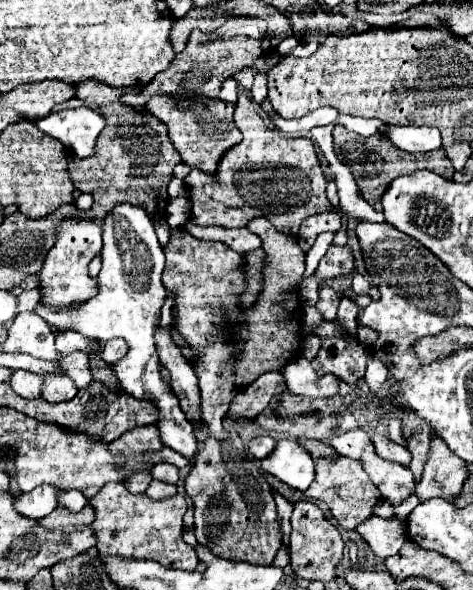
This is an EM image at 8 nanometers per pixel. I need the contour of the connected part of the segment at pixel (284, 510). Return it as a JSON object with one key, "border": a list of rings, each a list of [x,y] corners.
{"border":[[[273,493],[275,497],[275,503],[277,503],[277,515],[279,515],[279,523],[281,523],[281,533],[283,533],[283,543],[287,545],[289,541],[289,531],[291,531],[291,525],[289,525],[289,517],[291,517],[291,511],[293,511],[293,503],[287,501],[281,493]]]}

